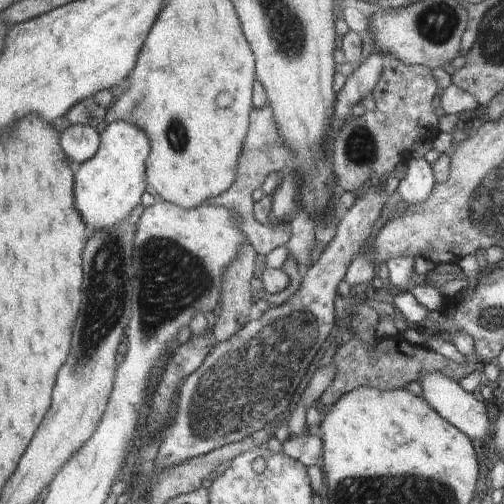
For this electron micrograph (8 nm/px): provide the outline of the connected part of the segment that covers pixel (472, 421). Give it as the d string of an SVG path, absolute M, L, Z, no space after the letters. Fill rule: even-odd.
M432 370L424 372L418 378L423 395L422 398L442 417L445 418L452 426L461 430L468 438L472 440L483 440L486 444L489 442L492 430L492 424L488 421L487 409L483 401L474 398L472 393L466 391L458 382L450 380L446 376Z

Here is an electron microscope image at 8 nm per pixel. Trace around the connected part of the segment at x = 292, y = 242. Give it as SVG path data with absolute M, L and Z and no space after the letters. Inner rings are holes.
M298 211L298 215L290 223L290 238L287 242L289 256L296 260L301 271L308 269L312 262L310 252L316 246L315 222L308 212Z

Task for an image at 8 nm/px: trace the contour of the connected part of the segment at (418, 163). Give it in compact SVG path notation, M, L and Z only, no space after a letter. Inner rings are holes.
M412 157L407 163L408 170L400 180L397 191L400 193L403 206L416 206L422 204L432 194L436 180L431 164L424 157Z

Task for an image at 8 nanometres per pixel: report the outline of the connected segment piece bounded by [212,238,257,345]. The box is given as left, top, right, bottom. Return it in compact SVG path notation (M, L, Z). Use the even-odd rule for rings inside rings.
M244 240L244 246L234 258L234 262L224 270L223 289L221 290L221 314L212 327L216 345L232 338L248 320L250 308L255 304L252 288L257 286L254 276L255 250L250 240Z

